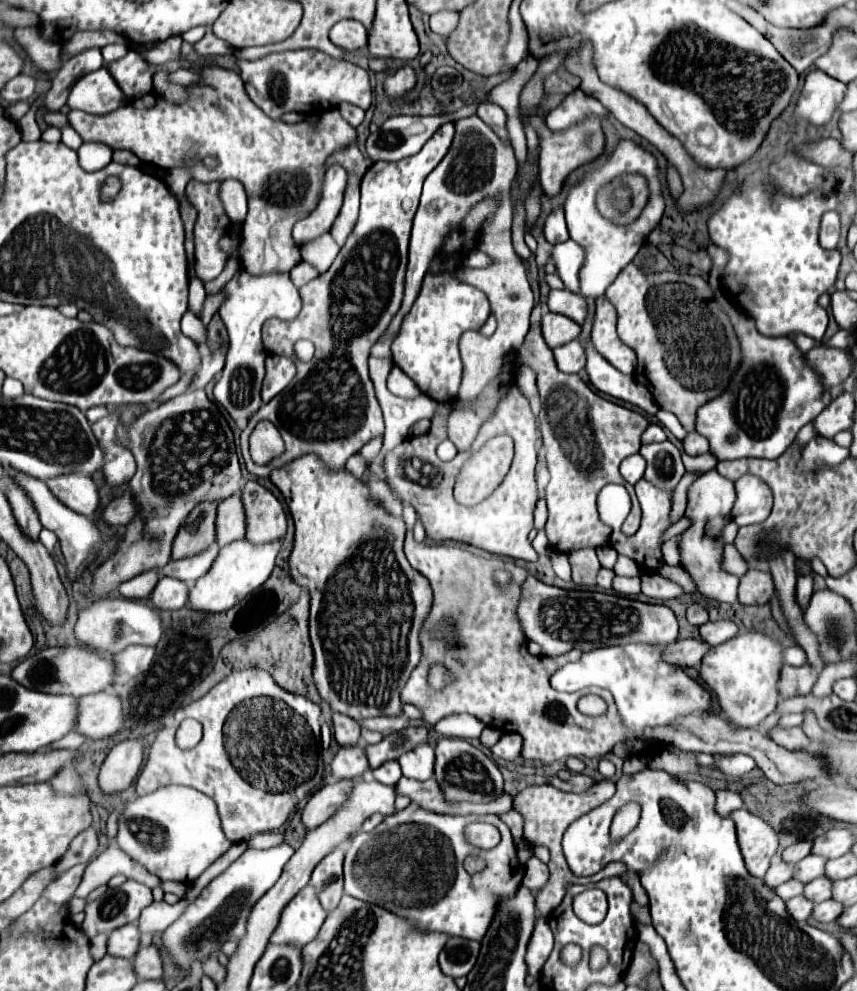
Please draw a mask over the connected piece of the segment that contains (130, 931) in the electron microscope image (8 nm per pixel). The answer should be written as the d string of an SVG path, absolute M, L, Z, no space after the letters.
M127 924L123 928L117 928L115 932L109 934L109 944L107 952L113 956L121 956L127 960L133 960L141 942L141 932L137 924Z

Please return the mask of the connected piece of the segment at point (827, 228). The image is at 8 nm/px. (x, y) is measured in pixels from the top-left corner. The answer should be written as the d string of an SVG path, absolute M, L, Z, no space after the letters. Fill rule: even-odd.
M825 212L821 218L821 230L819 230L819 244L823 248L837 248L841 234L841 218L837 212Z

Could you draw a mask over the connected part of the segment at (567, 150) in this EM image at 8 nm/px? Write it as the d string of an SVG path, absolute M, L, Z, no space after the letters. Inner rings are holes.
M529 116L529 118L523 118L523 124L531 124L539 134L541 134L541 162L539 162L539 176L541 176L541 186L545 190L547 196L555 196L559 194L561 190L561 184L563 180L581 164L585 162L591 162L593 158L597 158L601 152L603 152L603 146L605 146L605 140L603 140L603 132L601 132L601 124L599 120L591 118L583 124L577 124L575 128L569 128L567 132L551 132L543 122L541 118L537 116Z

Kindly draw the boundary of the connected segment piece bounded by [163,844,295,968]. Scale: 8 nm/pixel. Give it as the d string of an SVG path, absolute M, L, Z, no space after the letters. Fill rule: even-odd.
M279 844L267 850L247 848L221 876L217 876L185 914L163 932L163 946L177 964L189 968L193 962L201 962L203 956L217 952L223 942L239 940L245 932L247 912L251 912L249 908L279 880L283 866L293 854L295 850L289 844Z

